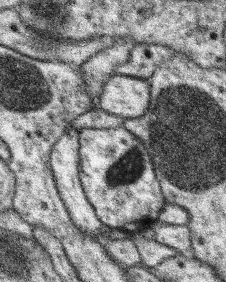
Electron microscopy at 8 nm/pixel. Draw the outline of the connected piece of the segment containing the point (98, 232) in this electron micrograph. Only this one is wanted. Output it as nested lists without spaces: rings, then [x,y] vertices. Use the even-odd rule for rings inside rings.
[[[71,125],[65,128],[65,132],[57,138],[57,143],[52,149],[49,156],[49,163],[52,167],[53,178],[56,180],[56,187],[60,194],[61,201],[66,206],[69,213],[69,218],[74,222],[74,225],[80,227],[85,234],[90,234],[92,237],[109,236],[109,227],[102,223],[93,209],[93,205],[88,201],[88,196],[84,193],[84,188],[80,181],[80,144],[78,143],[78,133],[76,127]]]

